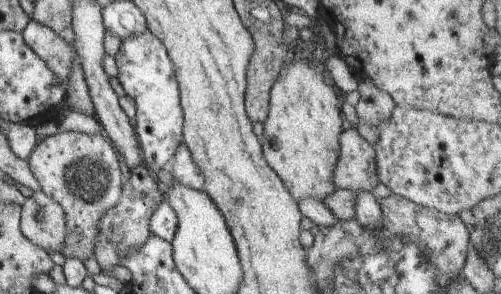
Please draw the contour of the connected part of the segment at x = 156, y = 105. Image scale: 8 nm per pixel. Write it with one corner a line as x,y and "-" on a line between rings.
149,29
122,39
114,58
117,78
136,105
135,131
143,161
157,173
160,168
169,167
183,138
184,115
172,61
162,41

